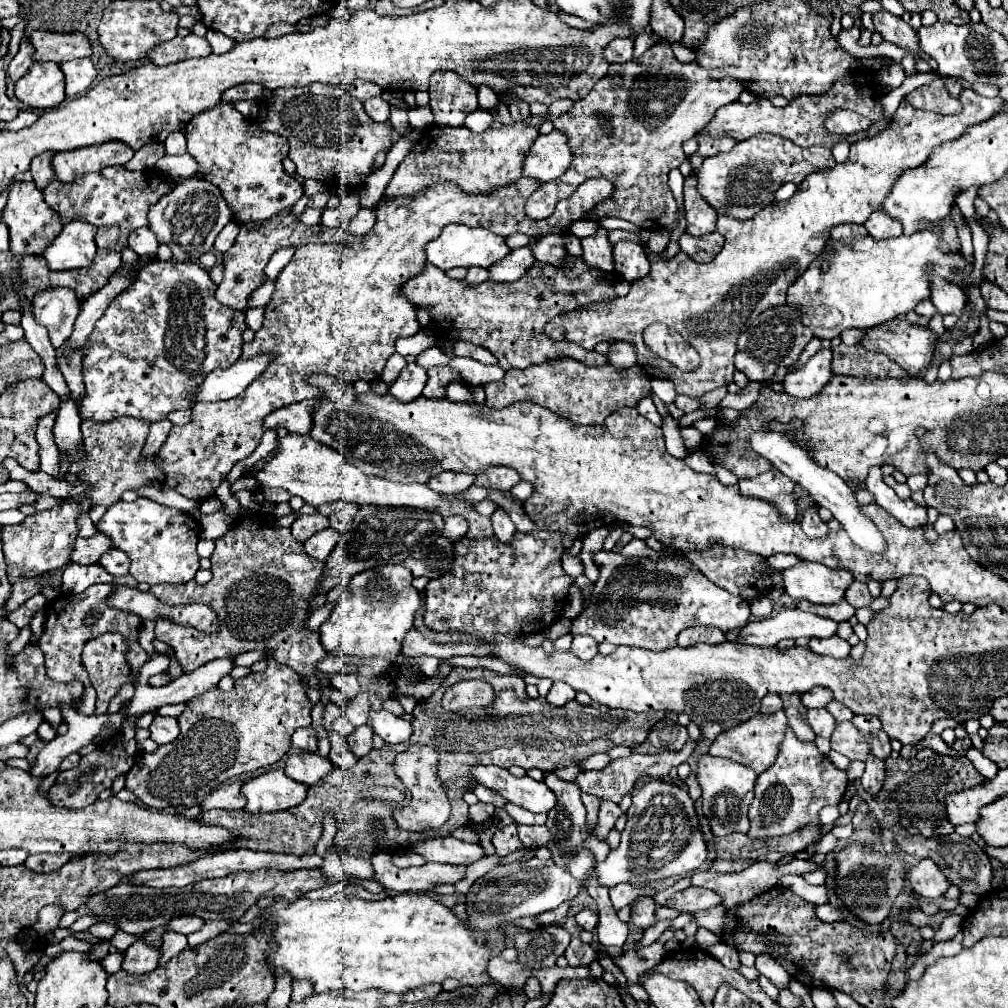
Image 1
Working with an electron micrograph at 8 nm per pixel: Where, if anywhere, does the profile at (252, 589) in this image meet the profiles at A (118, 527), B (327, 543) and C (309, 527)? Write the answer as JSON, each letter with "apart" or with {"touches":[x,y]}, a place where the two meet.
{"A":{"touches":[172,583]},"B":{"touches":[311,556]},"C":{"touches":[295,538]}}

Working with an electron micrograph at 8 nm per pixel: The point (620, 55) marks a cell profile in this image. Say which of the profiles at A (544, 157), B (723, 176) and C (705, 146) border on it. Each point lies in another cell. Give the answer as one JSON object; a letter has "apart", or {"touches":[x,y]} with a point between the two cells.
{"A":"apart","B":"apart","C":"apart"}

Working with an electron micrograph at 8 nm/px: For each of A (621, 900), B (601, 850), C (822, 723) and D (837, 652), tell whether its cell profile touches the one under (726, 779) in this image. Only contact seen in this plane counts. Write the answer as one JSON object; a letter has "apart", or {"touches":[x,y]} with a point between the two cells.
{"A":"apart","B":"apart","C":"apart","D":"apart"}

